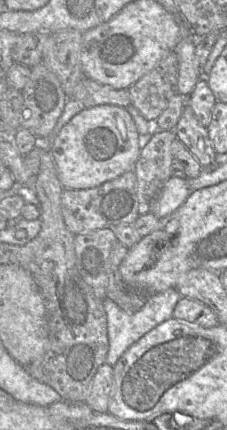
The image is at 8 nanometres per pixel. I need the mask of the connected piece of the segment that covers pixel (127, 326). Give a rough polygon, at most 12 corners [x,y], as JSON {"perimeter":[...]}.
{"perimeter":[[175,288],[147,295],[133,314],[103,301],[109,351],[119,358],[142,336],[173,317]]}

